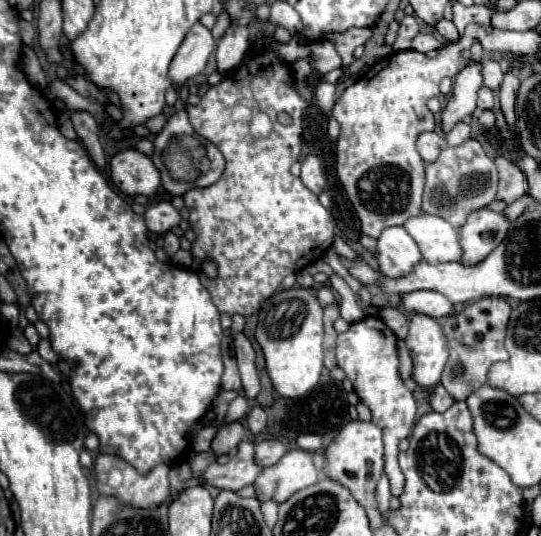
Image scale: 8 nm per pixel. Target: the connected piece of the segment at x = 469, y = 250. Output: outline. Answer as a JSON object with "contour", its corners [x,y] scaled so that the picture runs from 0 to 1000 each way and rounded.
{"contour":[[[880,390],[865,401],[865,412],[850,427],[850,457],[854,457],[854,491],[884,494],[895,487],[935,442],[939,409],[928,397]]]}

